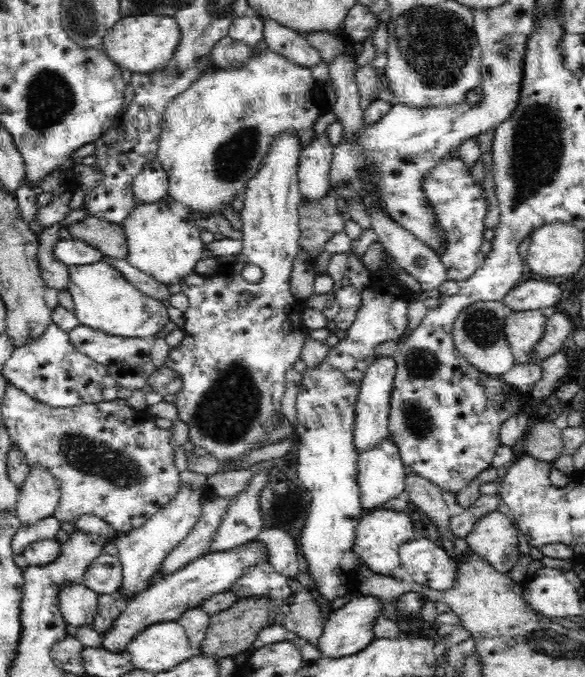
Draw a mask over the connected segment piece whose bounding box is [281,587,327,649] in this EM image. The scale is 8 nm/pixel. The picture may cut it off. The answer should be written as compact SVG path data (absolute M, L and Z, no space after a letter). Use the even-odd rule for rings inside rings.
M300 588L294 593L294 604L281 625L318 649L318 638L324 632L327 619L317 599L315 591Z

